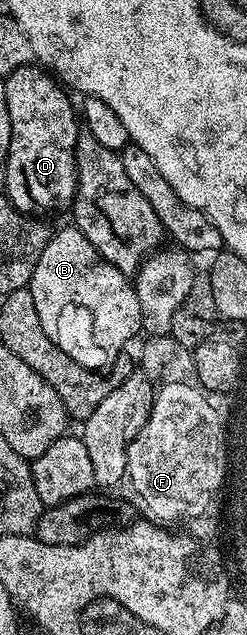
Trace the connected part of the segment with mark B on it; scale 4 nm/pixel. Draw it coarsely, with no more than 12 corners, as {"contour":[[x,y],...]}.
{"contour":[[75,226],[28,287],[68,358],[109,369],[142,332],[131,277]]}

